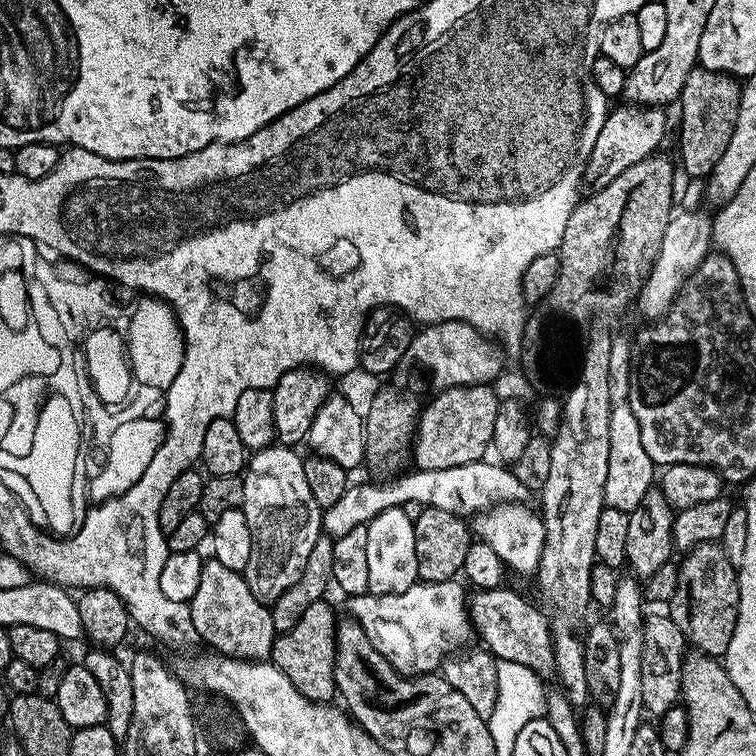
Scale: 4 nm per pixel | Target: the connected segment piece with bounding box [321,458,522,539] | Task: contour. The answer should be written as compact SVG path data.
M488 458L470 462L468 465L454 466L444 470L413 469L412 472L392 478L386 482L372 484L353 483L345 490L336 504L326 508L321 515L323 531L333 539L341 537L349 530L367 524L378 514L390 508L407 507L408 504L425 508L437 508L453 512L455 516L467 517L479 514L499 503L502 498L516 498L522 492L518 478L503 463L491 464Z

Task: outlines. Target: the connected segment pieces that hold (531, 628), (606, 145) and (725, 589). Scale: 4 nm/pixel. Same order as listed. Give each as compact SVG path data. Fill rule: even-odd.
M509 586L482 588L470 596L470 619L478 636L484 639L483 647L496 660L518 662L534 670L541 678L551 677L556 670L550 620L543 616L524 596L519 596ZM473 595L473 596L472 596Z
M623 106L613 107L602 126L602 134L592 141L592 153L586 169L589 177L596 179L596 188L605 188L611 180L618 178L622 170L630 170L634 162L642 162L653 155L656 148L664 140L664 131L668 128L668 120L664 117L665 109L660 106Z
M695 544L683 553L684 561L679 561L678 590L670 602L671 623L677 632L684 636L689 645L703 655L723 657L729 648L730 638L738 618L740 601L740 577L737 565L726 558L723 544Z

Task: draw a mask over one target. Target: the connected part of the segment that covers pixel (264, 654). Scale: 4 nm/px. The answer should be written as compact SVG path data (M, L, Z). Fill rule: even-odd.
M214 558L204 560L198 590L190 602L192 621L197 637L209 644L209 649L222 656L234 656L238 660L267 661L277 638L272 609L256 597L243 575L218 562Z

